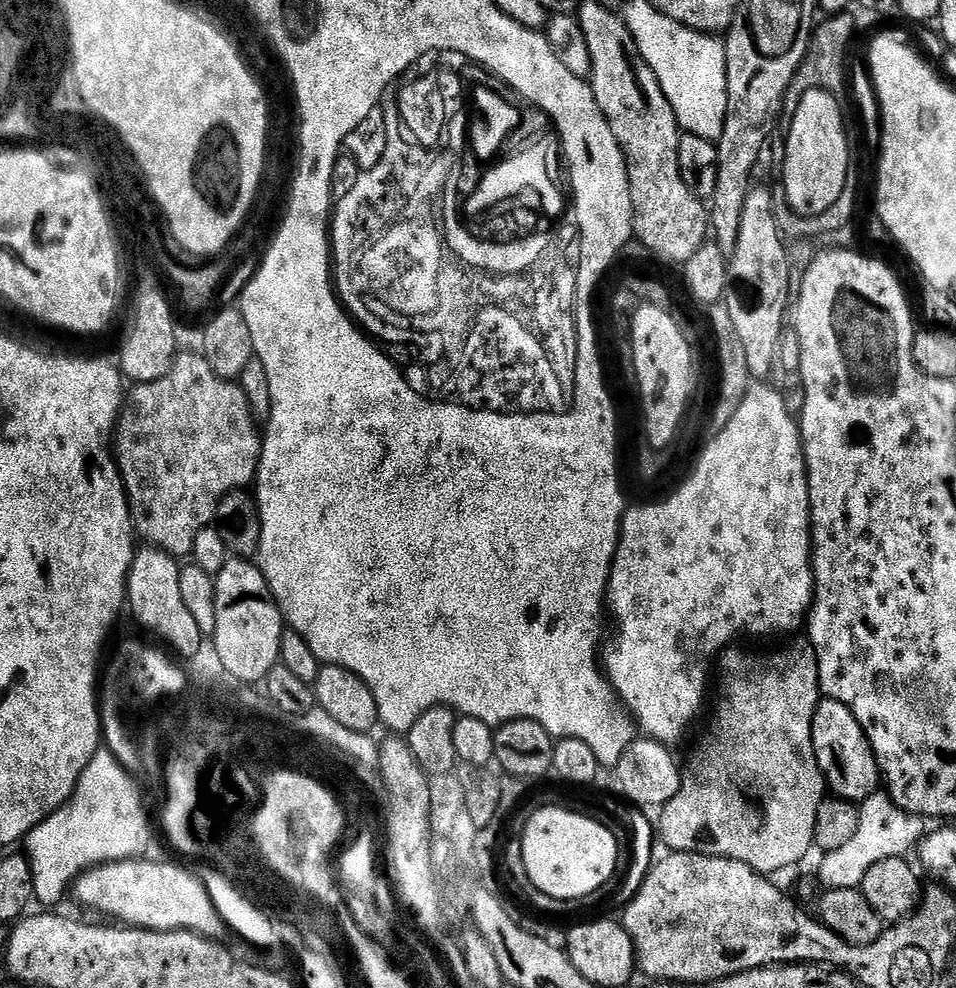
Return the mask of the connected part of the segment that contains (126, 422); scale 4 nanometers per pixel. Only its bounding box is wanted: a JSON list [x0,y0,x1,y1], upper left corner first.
[114,352,262,558]

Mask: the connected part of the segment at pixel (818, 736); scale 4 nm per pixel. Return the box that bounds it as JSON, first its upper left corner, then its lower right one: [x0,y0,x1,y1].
[812,699,882,802]

